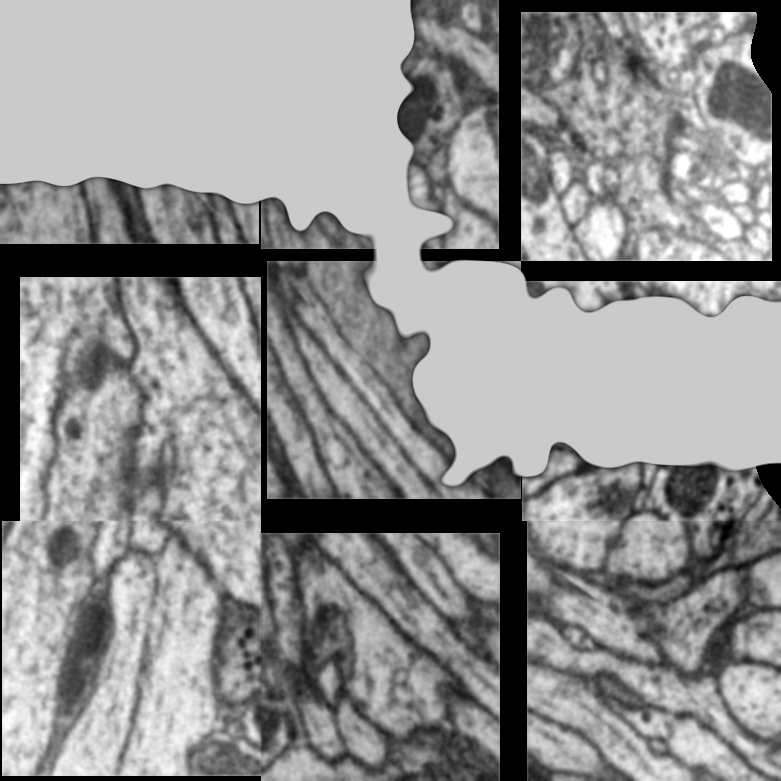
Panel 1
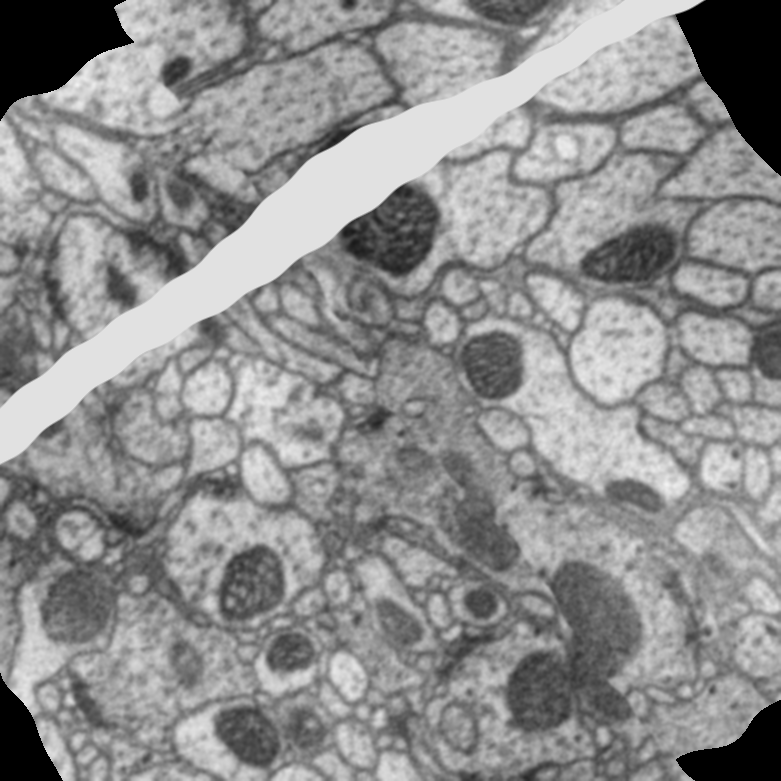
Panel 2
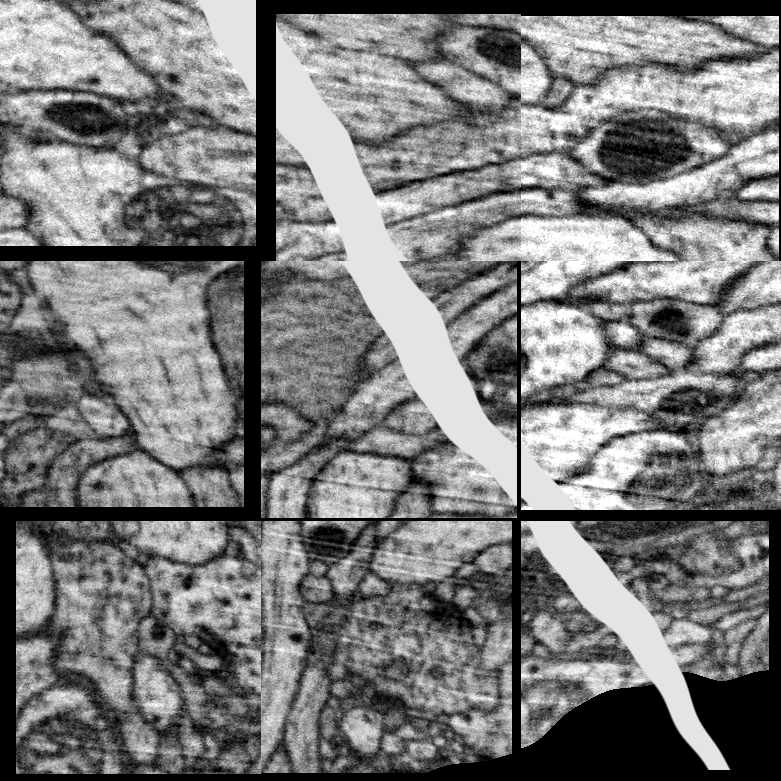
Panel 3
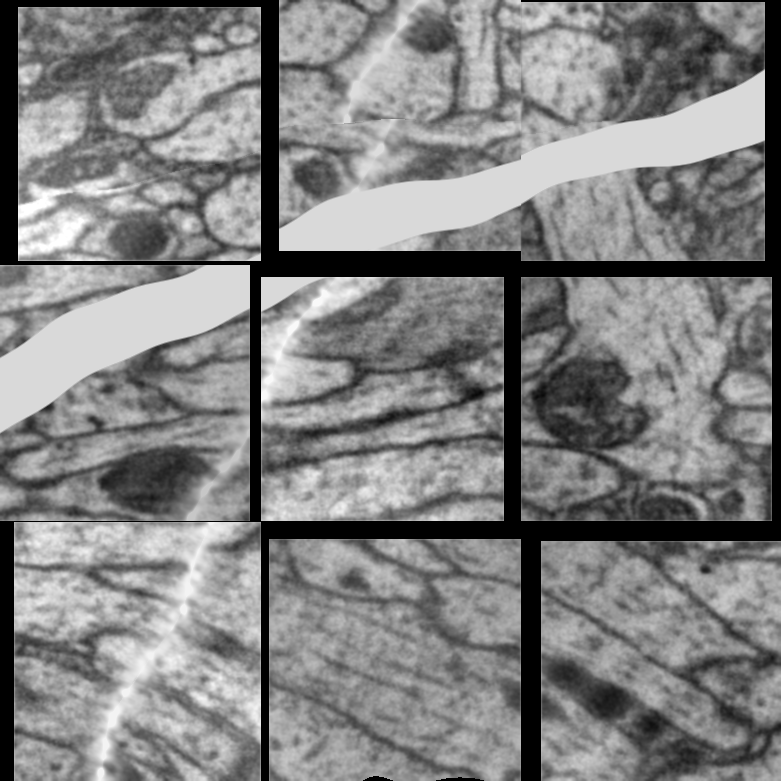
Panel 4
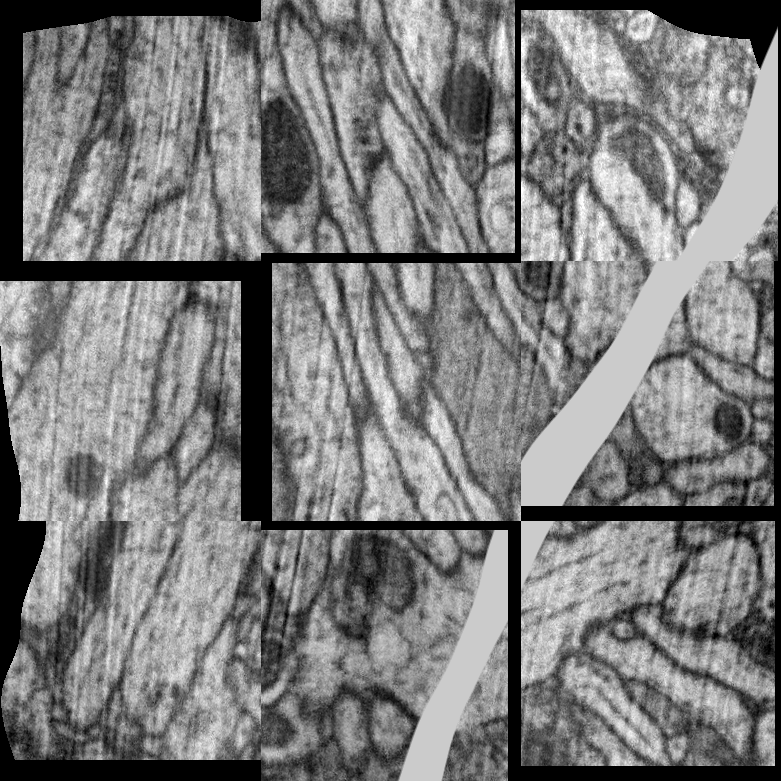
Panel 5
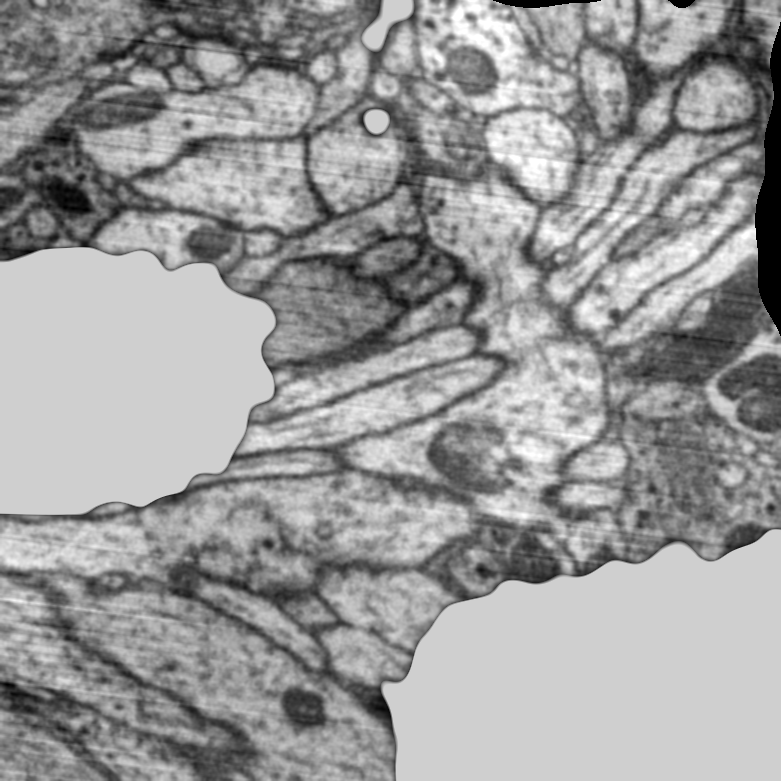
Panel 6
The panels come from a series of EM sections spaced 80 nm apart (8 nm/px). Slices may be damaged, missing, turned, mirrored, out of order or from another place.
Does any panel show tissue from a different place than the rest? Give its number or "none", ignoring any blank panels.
2

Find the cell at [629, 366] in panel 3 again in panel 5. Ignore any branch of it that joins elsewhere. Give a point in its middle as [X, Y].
[527, 134]

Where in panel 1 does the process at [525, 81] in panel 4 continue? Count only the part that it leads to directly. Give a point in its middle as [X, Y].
[654, 546]

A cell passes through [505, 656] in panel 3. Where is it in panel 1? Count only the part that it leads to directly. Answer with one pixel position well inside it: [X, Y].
[722, 224]

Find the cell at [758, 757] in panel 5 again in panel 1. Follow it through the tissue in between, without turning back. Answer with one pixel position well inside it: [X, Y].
[765, 702]

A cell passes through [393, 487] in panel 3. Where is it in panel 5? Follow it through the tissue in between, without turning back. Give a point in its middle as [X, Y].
[681, 414]

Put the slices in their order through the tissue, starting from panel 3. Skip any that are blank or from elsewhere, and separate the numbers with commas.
3, 4, 5, 6, 1

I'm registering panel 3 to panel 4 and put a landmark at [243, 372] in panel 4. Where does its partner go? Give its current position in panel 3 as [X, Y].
[571, 260]

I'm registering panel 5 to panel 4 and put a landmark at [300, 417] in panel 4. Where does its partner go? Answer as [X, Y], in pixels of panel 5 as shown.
[374, 301]

